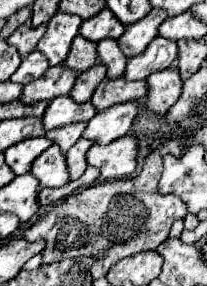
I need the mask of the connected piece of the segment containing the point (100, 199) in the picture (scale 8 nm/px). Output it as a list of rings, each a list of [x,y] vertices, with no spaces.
[[[151,152],[143,164],[143,170],[135,178],[127,180],[107,180],[97,182],[65,198],[59,206],[47,212],[39,222],[25,230],[25,240],[45,240],[41,264],[53,264],[65,258],[91,256],[99,264],[107,260],[107,270],[121,258],[133,256],[137,252],[155,250],[161,242],[169,238],[171,224],[187,214],[185,202],[173,194],[159,194],[157,182],[161,178],[161,154]]]

